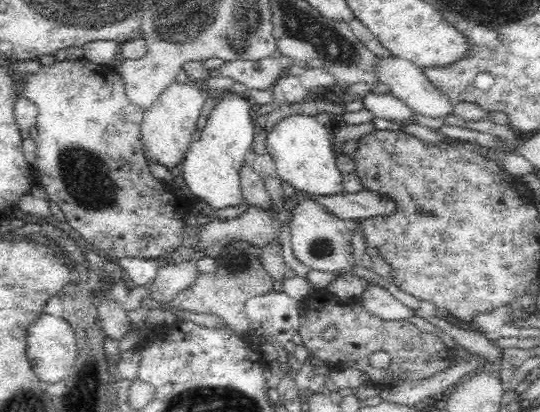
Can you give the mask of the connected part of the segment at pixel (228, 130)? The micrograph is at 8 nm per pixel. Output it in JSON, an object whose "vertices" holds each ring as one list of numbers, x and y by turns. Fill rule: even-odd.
{"vertices":[[228,91,218,100,220,104,201,130,201,139,189,148,181,162,181,174,189,190,216,211,244,204,240,169,245,165,245,156,252,150,254,141,253,108,249,99]]}

